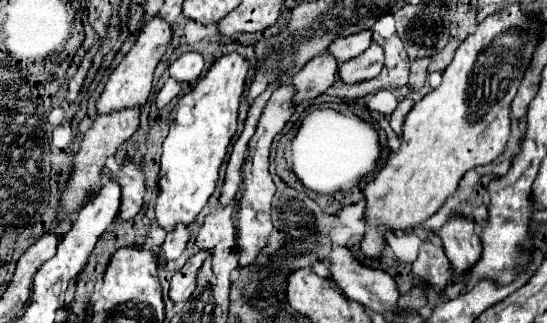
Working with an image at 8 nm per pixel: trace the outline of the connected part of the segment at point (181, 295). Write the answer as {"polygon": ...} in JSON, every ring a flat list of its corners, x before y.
{"polygon":[[201,250,197,254,193,254,179,272,175,272,175,276,171,278,171,288,169,288,171,300,175,300,175,302,189,300,189,296,193,294,195,284,197,284,197,272,203,266,205,258,207,258,207,252]]}

